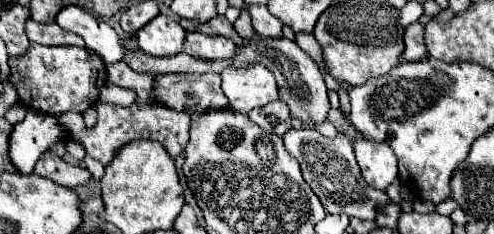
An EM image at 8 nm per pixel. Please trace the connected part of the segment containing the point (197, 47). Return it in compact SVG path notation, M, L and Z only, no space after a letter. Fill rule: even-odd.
M187 33L183 51L207 61L221 61L221 59L233 59L237 45L227 37L211 37L205 33Z

